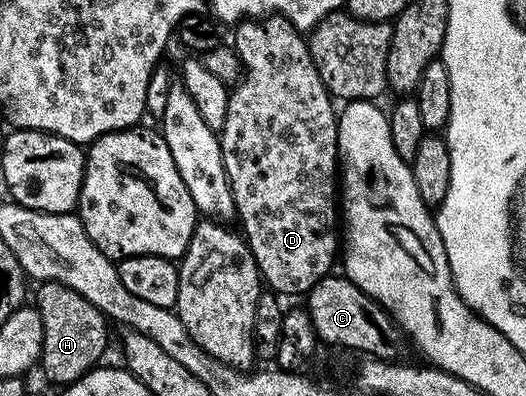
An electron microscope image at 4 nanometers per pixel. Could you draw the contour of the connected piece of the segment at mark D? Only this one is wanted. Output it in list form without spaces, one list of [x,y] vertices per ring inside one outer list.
[[[265,16],[259,20],[244,20],[235,27],[235,30],[234,49],[237,58],[240,59],[242,77],[231,87],[226,108],[226,122],[218,131],[218,137],[222,152],[222,164],[226,168],[226,176],[230,180],[230,188],[236,205],[236,218],[238,223],[240,222],[239,229],[242,231],[242,237],[254,256],[257,268],[260,269],[263,285],[269,291],[280,296],[285,296],[284,294],[304,296],[307,295],[310,288],[314,288],[314,284],[318,284],[318,280],[329,277],[333,273],[332,265],[335,262],[337,265],[338,262],[338,151],[336,148],[338,110],[337,107],[332,107],[334,99],[329,94],[326,84],[314,64],[305,35],[296,29],[289,18]]]

